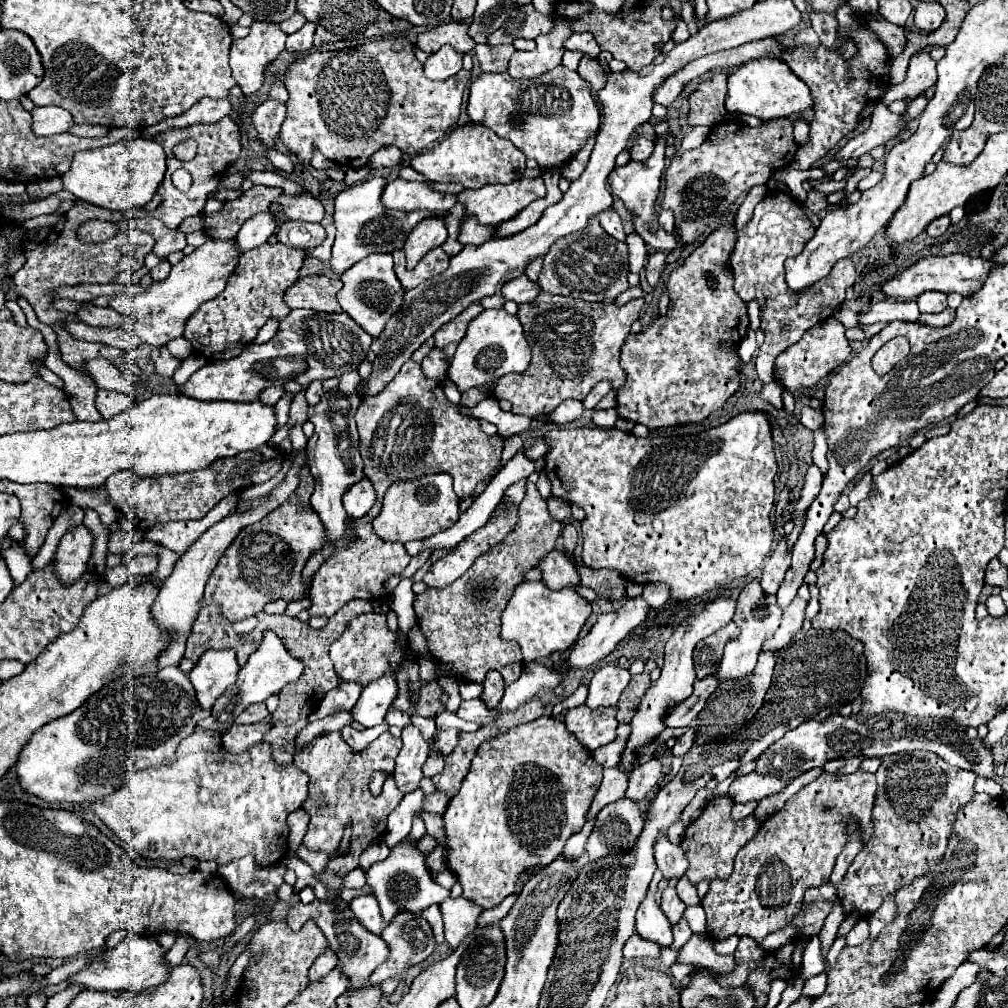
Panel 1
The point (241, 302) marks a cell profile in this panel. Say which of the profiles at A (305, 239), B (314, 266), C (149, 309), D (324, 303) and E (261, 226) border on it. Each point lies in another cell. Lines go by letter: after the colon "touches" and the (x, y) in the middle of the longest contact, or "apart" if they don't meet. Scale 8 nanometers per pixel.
A: touches (293, 247)
B: touches (302, 265)
C: touches (214, 296)
D: touches (284, 294)
E: touches (253, 247)

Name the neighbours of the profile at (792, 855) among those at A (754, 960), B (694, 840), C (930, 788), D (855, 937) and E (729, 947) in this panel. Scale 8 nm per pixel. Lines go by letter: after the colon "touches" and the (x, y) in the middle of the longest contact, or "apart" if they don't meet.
A: touches (750, 937)
B: touches (735, 857)
C: touches (872, 810)
D: apart
E: touches (726, 937)

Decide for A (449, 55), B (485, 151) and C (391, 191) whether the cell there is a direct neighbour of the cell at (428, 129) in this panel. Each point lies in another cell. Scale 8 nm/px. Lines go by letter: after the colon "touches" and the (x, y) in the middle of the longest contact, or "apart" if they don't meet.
A: touches (438, 80)
B: touches (428, 148)
C: apart

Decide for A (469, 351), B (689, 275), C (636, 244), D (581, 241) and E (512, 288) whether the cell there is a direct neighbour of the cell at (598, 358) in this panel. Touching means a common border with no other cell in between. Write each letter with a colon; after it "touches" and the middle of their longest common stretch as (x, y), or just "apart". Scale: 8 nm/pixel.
A: touches (529, 350)
B: touches (620, 363)
C: apart
D: touches (570, 296)
E: touches (532, 300)

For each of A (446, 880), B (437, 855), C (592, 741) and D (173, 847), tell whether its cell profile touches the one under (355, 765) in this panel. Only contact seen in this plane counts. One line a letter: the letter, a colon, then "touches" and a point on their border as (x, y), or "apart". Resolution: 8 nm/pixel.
A: apart
B: apart
C: apart
D: touches (308, 781)

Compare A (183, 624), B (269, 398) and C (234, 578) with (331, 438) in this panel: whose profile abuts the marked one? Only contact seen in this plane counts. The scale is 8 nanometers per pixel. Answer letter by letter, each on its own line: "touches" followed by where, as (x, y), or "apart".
A: touches (305, 452)
B: apart
C: touches (320, 521)

